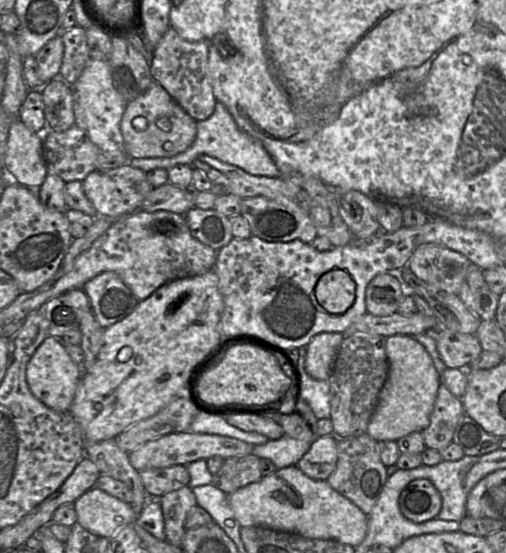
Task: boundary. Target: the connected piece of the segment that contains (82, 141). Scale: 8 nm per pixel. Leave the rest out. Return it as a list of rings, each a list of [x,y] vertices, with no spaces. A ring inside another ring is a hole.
[[[77,125],[64,131],[46,130],[43,133],[44,159],[48,171],[58,175],[67,182],[83,181],[89,173],[96,169],[96,159],[101,152],[90,140],[87,132]]]

